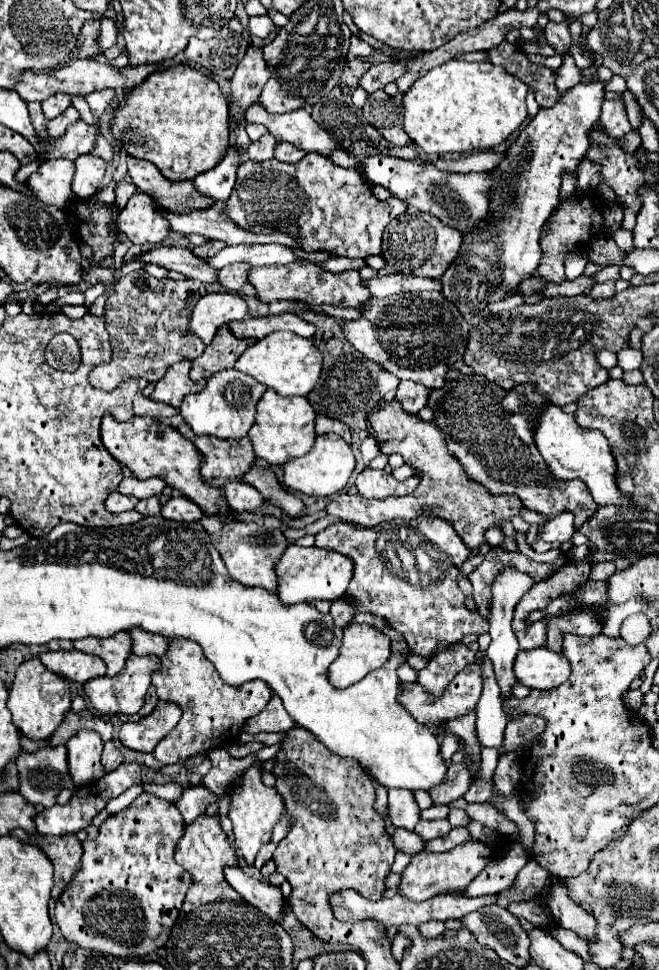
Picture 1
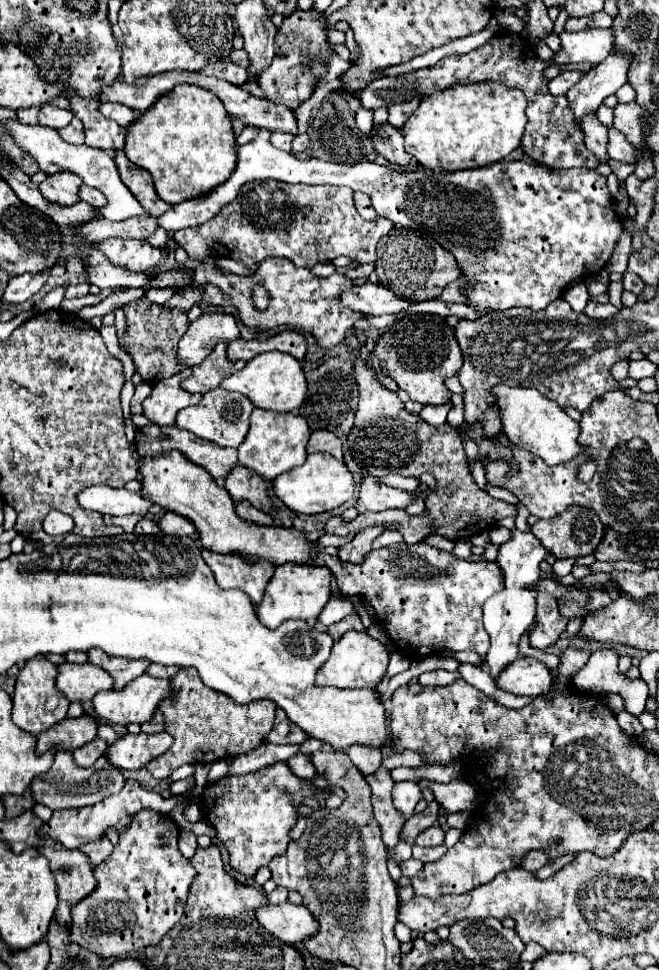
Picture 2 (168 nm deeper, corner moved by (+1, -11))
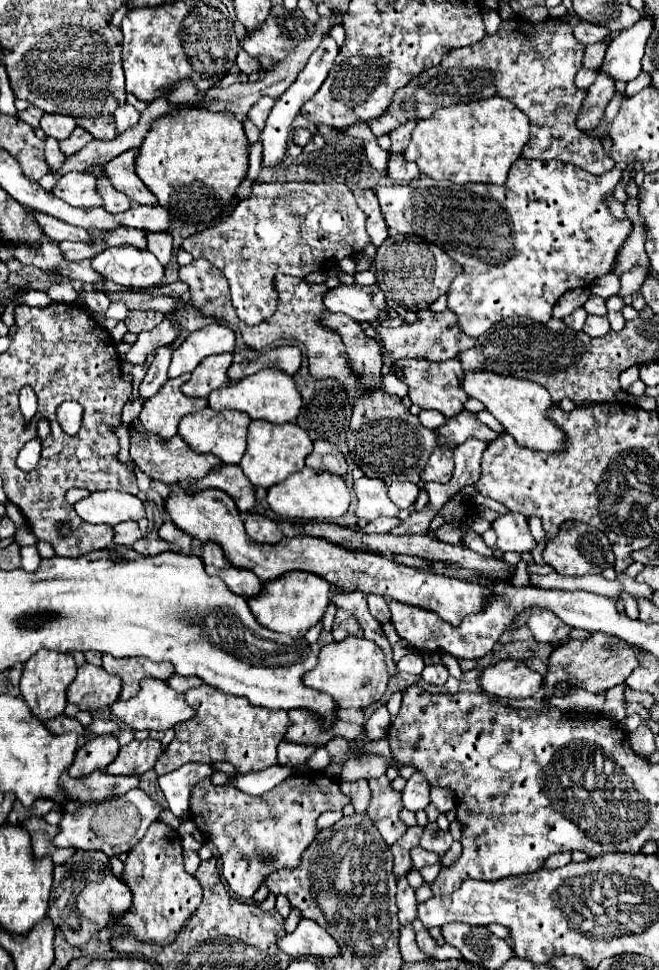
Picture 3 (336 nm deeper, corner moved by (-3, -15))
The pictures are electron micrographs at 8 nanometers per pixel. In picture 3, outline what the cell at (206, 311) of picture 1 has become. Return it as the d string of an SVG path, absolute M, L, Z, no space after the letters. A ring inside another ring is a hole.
M211 323L193 331L175 351L169 365L169 377L179 377L183 373L191 373L205 357L233 351L235 347L235 333L221 325Z

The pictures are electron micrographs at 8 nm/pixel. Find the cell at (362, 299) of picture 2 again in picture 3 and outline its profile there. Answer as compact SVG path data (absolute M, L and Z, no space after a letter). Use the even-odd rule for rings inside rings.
M337 285L329 289L323 297L327 311L345 313L353 317L357 323L373 321L385 311L385 295L377 285L361 287L361 285Z

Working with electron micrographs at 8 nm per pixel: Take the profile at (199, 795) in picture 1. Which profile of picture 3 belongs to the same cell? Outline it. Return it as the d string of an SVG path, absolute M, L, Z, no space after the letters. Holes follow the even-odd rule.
M185 851L183 859L185 859L185 871L187 871L189 875L195 875L195 871L197 871L197 867L199 867L199 863L201 863L199 855L193 853L193 851Z

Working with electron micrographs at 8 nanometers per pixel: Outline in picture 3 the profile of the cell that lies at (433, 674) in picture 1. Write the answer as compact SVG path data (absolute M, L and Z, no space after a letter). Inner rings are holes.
M439 663L439 665L427 665L421 673L421 677L427 681L427 683L433 683L433 685L445 685L447 683L447 677L449 677L449 671Z

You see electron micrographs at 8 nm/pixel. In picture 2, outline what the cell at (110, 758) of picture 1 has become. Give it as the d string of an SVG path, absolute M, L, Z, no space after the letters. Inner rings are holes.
M59 751L55 755L55 761L49 771L47 777L51 779L51 785L47 787L55 787L55 789L33 789L33 797L35 803L43 803L49 809L69 809L69 807L87 807L93 803L99 803L101 799L121 791L125 779L121 775L119 769L115 769L106 755L102 755L93 767L82 768L77 766L72 757L72 751ZM55 777L61 777L63 783L59 783Z

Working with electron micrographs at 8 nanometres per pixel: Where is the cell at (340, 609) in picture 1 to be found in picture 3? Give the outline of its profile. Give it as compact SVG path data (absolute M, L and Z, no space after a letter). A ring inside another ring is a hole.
M337 609L331 635L333 635L335 641L343 641L343 639L349 637L349 635L363 637L363 629L361 629L361 625L357 623L357 619L355 619L353 613L349 613L349 611L345 611L345 609Z

